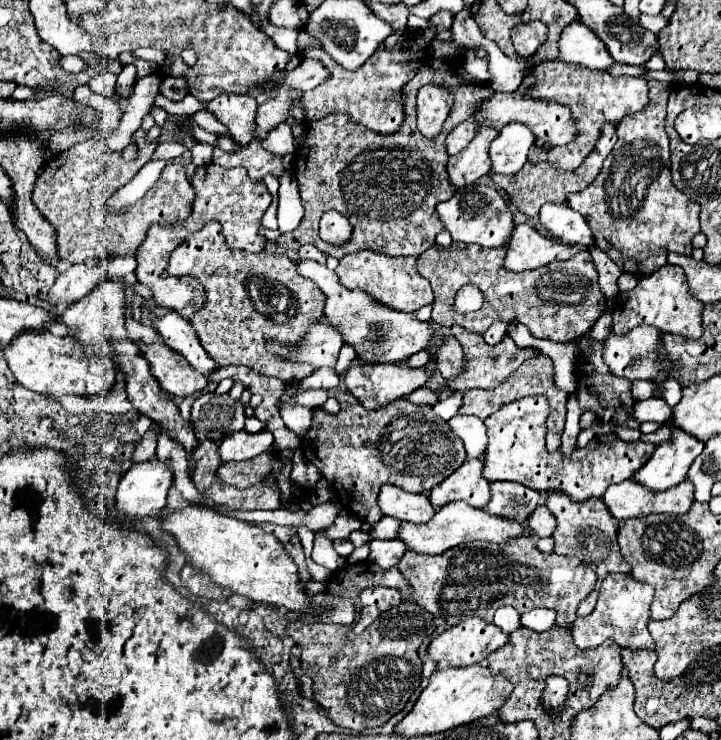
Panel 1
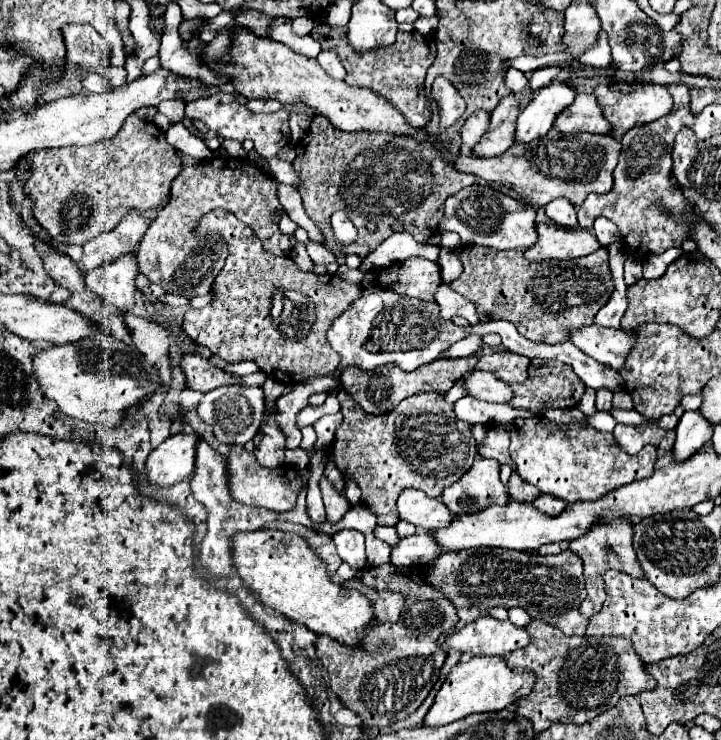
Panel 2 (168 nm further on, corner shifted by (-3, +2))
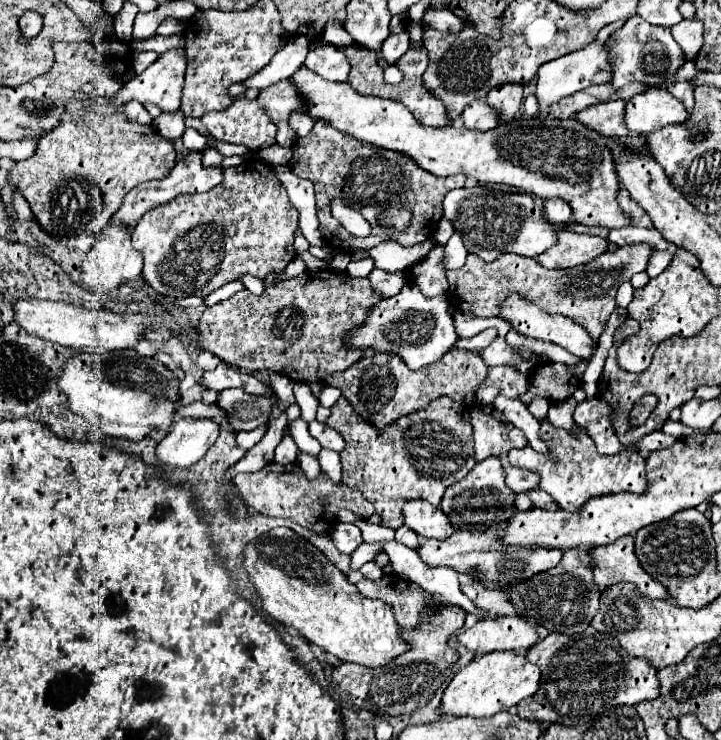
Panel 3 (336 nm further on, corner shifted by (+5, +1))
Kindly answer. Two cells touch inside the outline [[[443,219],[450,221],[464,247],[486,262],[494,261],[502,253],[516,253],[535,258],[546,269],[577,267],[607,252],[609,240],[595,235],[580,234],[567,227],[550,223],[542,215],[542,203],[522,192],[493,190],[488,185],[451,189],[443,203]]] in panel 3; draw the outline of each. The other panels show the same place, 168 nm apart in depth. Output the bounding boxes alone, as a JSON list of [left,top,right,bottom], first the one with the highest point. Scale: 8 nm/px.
[[442,185,562,262],[535,227,608,269]]

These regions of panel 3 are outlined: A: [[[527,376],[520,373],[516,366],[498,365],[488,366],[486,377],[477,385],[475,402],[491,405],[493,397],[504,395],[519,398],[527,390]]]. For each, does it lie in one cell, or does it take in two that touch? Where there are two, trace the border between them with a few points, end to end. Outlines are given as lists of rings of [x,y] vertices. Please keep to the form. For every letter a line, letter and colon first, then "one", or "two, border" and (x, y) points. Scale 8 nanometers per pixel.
A: one

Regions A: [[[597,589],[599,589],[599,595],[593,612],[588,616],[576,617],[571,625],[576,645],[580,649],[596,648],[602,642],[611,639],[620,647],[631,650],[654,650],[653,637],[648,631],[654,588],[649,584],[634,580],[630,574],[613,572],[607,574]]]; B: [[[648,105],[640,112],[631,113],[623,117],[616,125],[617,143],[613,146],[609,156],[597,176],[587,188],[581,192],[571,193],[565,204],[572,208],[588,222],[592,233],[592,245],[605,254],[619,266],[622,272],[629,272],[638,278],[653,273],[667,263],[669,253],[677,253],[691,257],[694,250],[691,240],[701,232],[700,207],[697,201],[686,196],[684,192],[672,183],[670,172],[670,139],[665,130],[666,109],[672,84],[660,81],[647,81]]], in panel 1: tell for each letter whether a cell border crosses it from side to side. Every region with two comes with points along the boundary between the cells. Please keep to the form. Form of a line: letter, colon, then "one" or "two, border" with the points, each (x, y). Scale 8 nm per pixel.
A: one
B: one

